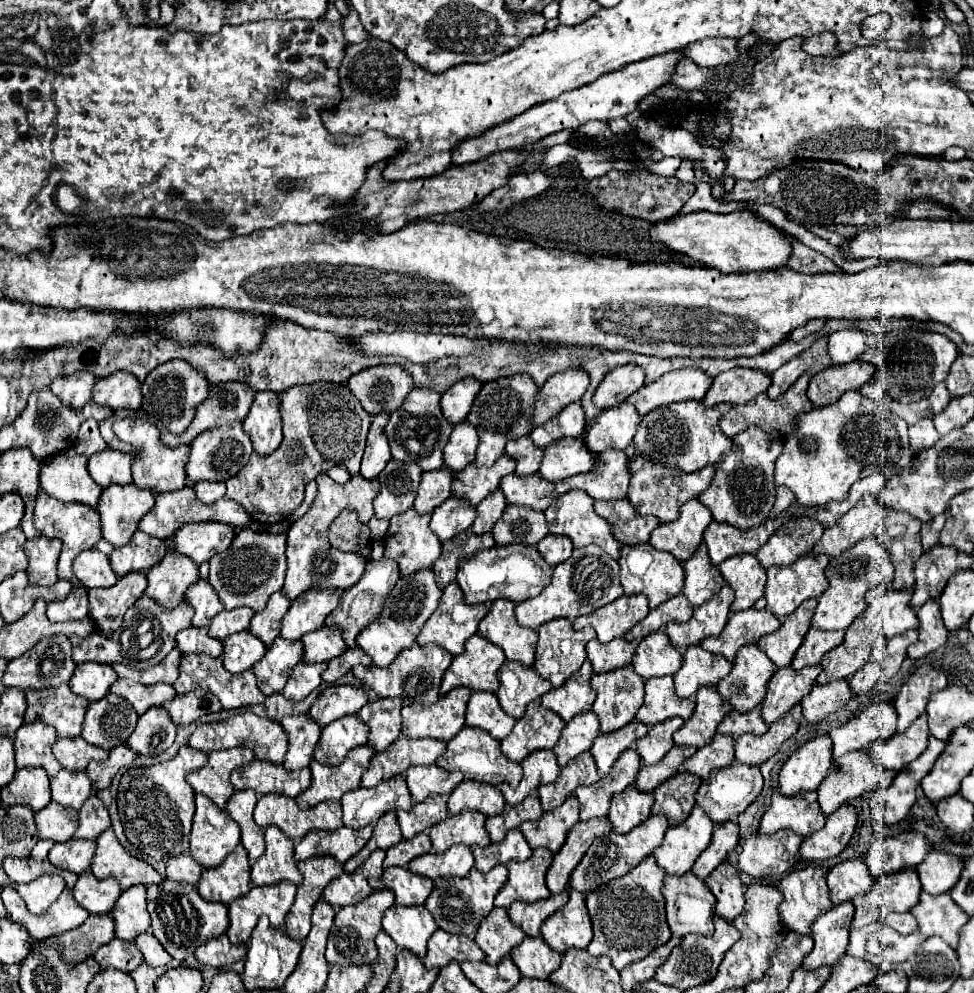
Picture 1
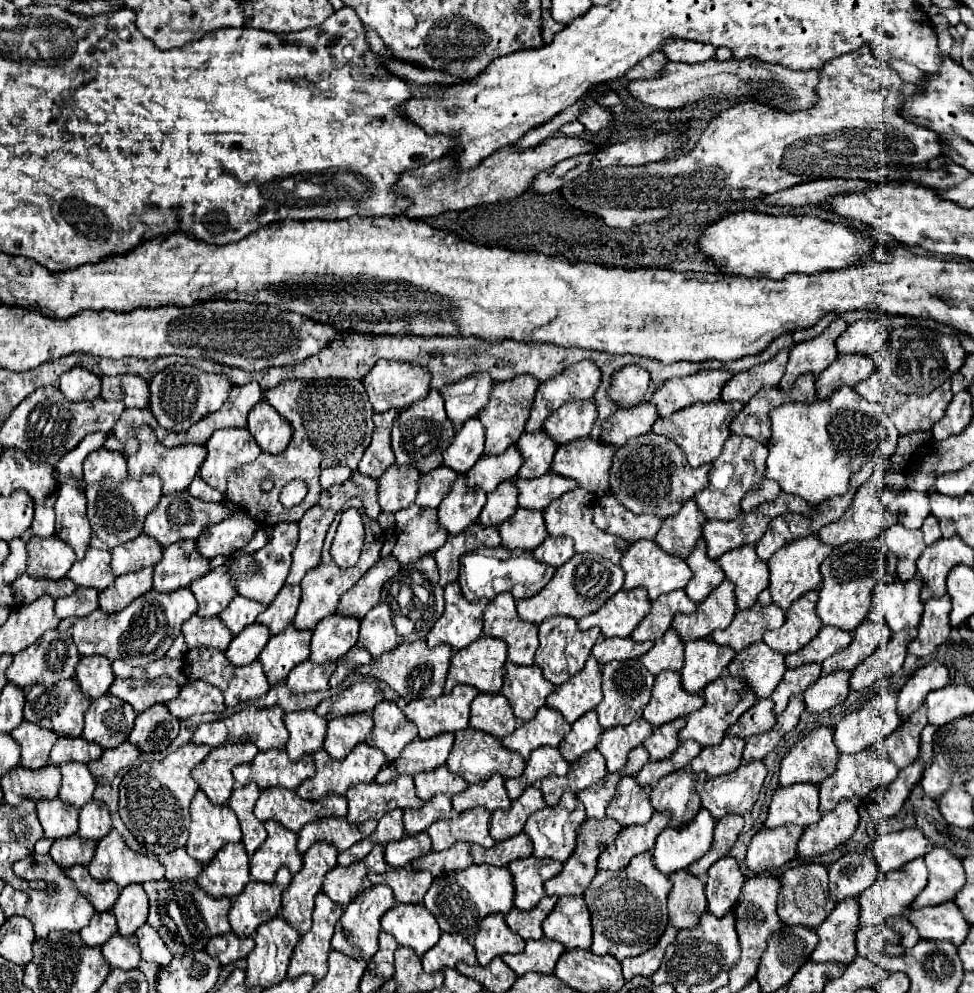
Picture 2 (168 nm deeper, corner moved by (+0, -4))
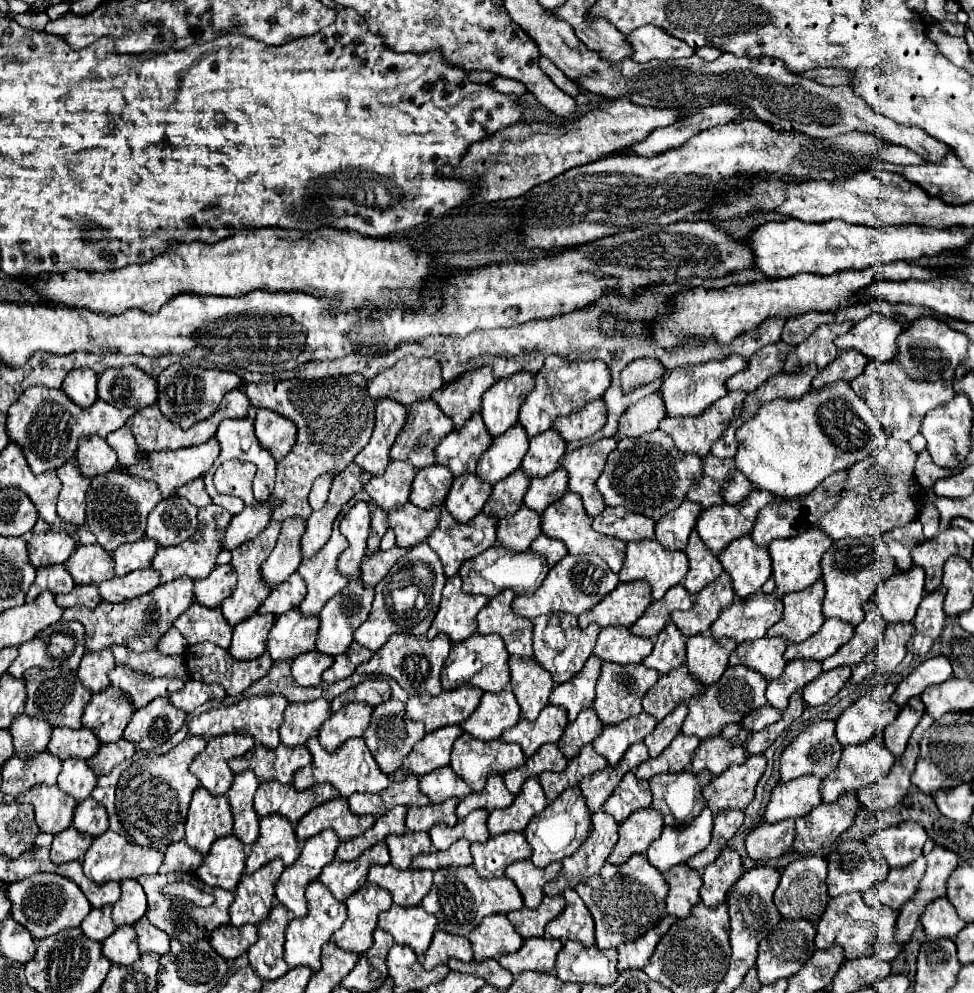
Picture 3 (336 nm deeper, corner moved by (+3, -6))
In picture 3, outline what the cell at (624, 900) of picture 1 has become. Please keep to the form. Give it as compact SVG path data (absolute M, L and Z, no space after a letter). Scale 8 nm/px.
M643 853L633 855L623 865L605 863L599 873L589 877L575 889L593 915L595 947L599 949L615 949L619 943L635 941L639 939L639 935L651 931L651 927L657 927L661 919L667 915L665 897L669 887L663 875L647 861Z

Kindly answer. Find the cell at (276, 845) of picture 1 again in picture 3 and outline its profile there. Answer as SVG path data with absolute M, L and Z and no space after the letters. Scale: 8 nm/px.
M279 815L261 817L261 835L251 845L247 857L247 875L267 865L273 859L281 859L285 865L293 865L301 853L293 825Z

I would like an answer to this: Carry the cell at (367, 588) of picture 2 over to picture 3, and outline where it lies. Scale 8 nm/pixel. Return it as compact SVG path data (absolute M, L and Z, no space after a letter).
M393 547L389 551L379 551L379 553L363 559L363 563L361 563L363 585L375 587L389 573L389 569L397 563L397 559L401 559L405 553L407 553L407 549Z

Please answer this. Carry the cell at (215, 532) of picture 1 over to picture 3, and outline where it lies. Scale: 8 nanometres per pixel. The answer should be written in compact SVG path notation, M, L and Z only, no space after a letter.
M245 507L241 513L233 515L225 535L223 535L223 549L233 551L241 543L251 541L257 537L267 523L271 521L271 507Z

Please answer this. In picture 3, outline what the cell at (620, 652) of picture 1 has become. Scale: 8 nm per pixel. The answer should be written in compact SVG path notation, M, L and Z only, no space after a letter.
M603 627L593 653L601 661L611 663L641 663L653 649L647 637L635 637L625 627Z

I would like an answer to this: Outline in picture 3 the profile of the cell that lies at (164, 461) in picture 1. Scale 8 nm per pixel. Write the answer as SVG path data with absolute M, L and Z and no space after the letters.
M209 439L207 443L193 445L193 447L183 447L175 451L157 451L157 453L145 453L139 463L127 467L129 475L137 475L149 481L155 481L159 485L159 491L163 497L171 497L179 487L185 483L191 483L197 477L203 477L203 473L213 465L213 461L219 457L219 443L217 439Z

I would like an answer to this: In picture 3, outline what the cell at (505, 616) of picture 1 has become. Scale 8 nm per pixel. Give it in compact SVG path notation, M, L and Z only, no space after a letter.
M505 589L479 611L477 615L479 633L481 635L489 635L489 633L501 635L509 655L527 659L527 657L533 657L533 647L531 647L533 623L529 619L517 617L511 611L513 597L515 593L511 589Z

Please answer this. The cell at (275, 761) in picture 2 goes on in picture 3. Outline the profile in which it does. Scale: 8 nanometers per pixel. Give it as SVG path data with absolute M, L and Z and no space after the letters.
M255 745L247 755L231 759L229 769L233 773L241 773L245 769L253 769L255 777L263 781L279 781L285 785L293 783L293 775L297 769L313 763L313 757L307 747L283 747L265 749L263 745Z

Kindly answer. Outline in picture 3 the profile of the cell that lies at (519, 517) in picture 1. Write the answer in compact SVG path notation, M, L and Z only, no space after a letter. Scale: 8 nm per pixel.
M525 505L513 515L499 519L497 525L499 543L511 551L527 551L529 545L539 535L541 535L541 515L527 509Z

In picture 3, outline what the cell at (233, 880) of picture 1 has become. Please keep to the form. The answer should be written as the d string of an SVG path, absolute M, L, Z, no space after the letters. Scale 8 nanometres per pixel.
M235 835L221 837L211 845L211 851L201 863L197 877L209 887L235 891L245 871L245 859L247 857L243 851L243 843Z

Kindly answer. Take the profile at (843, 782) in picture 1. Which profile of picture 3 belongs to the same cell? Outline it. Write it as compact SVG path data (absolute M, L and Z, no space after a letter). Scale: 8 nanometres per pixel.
M877 733L873 739L869 739L869 741L863 743L863 745L845 747L837 769L831 771L831 775L827 775L827 777L823 779L823 783L821 783L821 797L823 797L823 801L825 801L825 803L835 803L835 799L837 799L843 791L857 791L859 787L877 783L883 775L887 775L887 773L891 771L893 763L895 763L895 757L891 755L891 751L887 751L881 733Z

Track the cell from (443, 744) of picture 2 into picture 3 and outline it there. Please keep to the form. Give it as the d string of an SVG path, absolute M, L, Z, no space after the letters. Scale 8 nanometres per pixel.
M447 725L443 729L437 729L435 733L427 733L407 755L399 771L391 775L391 781L403 781L409 773L421 777L427 775L433 769L439 769L443 765L449 765L449 755L453 741L461 735L459 725Z

